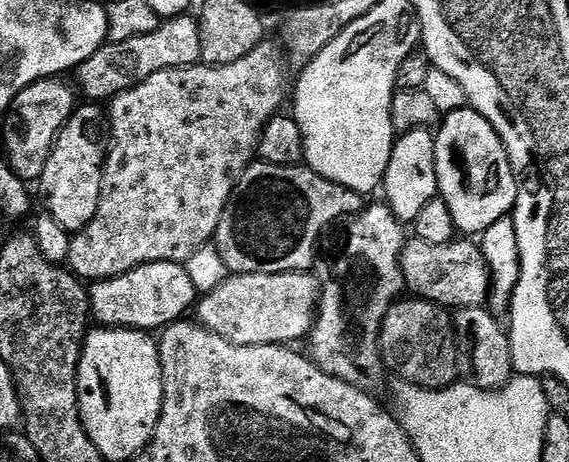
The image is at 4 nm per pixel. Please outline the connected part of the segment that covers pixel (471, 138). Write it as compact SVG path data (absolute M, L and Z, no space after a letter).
M467 108L445 115L437 127L434 147L438 192L448 212L452 212L455 231L462 233L463 230L466 236L481 235L482 231L496 224L496 220L507 217L513 211L518 199L518 177L514 174L502 138L483 114Z

